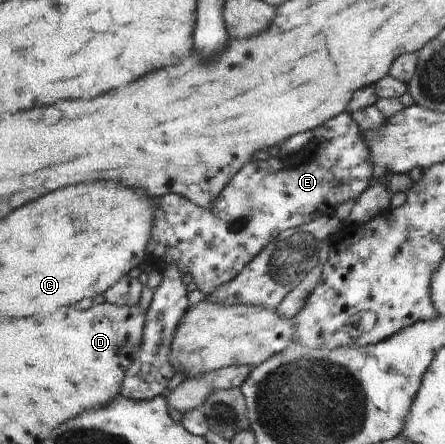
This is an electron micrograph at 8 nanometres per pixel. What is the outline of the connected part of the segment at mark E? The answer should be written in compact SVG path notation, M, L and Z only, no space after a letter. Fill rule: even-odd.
M347 110L318 127L316 137L303 147L286 160L270 157L245 164L206 208L176 193L152 200L156 202L156 212L147 244L148 256L164 260L166 266L176 265L181 273L190 274L197 289L207 297L218 287L230 283L283 230L303 226L322 215L334 216L340 204L358 199L377 173L371 164L367 140L363 140L359 125Z

